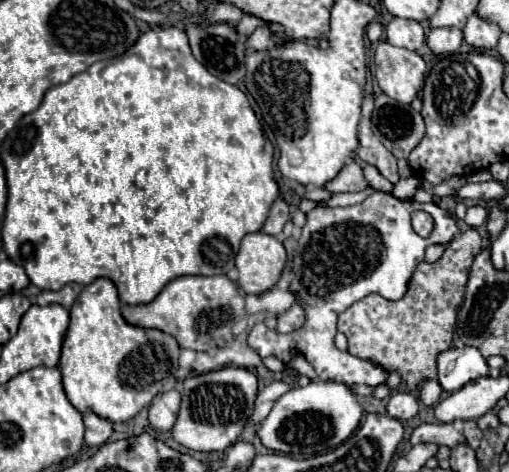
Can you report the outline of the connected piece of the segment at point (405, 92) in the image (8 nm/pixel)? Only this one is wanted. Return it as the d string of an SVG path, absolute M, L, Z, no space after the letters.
M381 41L375 49L377 83L395 101L407 105L423 89L427 65L415 51Z

